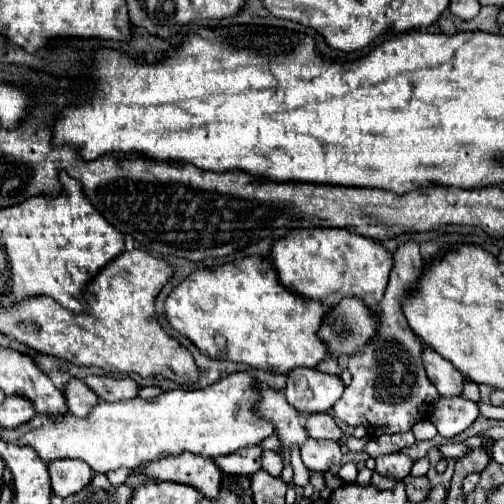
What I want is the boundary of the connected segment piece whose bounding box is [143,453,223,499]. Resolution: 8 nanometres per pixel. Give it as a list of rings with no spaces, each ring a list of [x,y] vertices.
[[[191,453],[153,461],[151,465],[143,465],[143,471],[153,481],[175,481],[191,485],[207,499],[217,497],[219,481],[223,479],[223,471],[215,465],[215,461],[207,461],[205,457]]]

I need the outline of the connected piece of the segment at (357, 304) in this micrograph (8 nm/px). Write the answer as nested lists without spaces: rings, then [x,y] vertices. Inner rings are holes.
[[[345,297],[339,305],[329,309],[319,337],[327,343],[331,357],[359,353],[375,335],[375,315],[357,297]]]

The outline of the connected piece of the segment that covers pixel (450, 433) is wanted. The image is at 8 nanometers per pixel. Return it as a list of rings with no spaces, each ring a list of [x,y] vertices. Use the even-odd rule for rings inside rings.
[[[441,397],[433,405],[433,413],[429,421],[437,427],[441,437],[449,439],[463,433],[477,419],[477,415],[479,415],[477,403],[465,397],[451,397],[451,399]]]

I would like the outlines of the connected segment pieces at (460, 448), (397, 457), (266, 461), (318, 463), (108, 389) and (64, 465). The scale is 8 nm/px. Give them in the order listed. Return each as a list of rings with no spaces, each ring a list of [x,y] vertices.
[[[447,442],[446,444],[440,447],[440,451],[443,457],[446,458],[461,458],[466,455],[472,448],[467,446],[465,443],[452,443]]]
[[[399,451],[399,453],[389,453],[389,455],[377,457],[375,469],[377,469],[377,473],[381,473],[385,477],[401,481],[411,473],[411,467],[413,467],[413,459]]]
[[[265,451],[263,453],[263,469],[275,477],[281,477],[283,471],[283,461],[275,451]]]
[[[307,439],[301,445],[301,457],[307,469],[311,471],[329,471],[333,465],[339,465],[341,461],[341,449],[335,441],[319,441],[319,439]]]
[[[89,375],[85,379],[85,383],[89,385],[89,389],[93,389],[99,399],[103,401],[127,401],[127,399],[133,399],[137,397],[137,391],[139,391],[139,385],[129,379],[129,377],[123,377],[123,379],[113,379],[113,377],[97,377],[97,375]]]
[[[51,461],[51,487],[59,497],[69,497],[79,493],[93,479],[93,469],[85,461]]]

